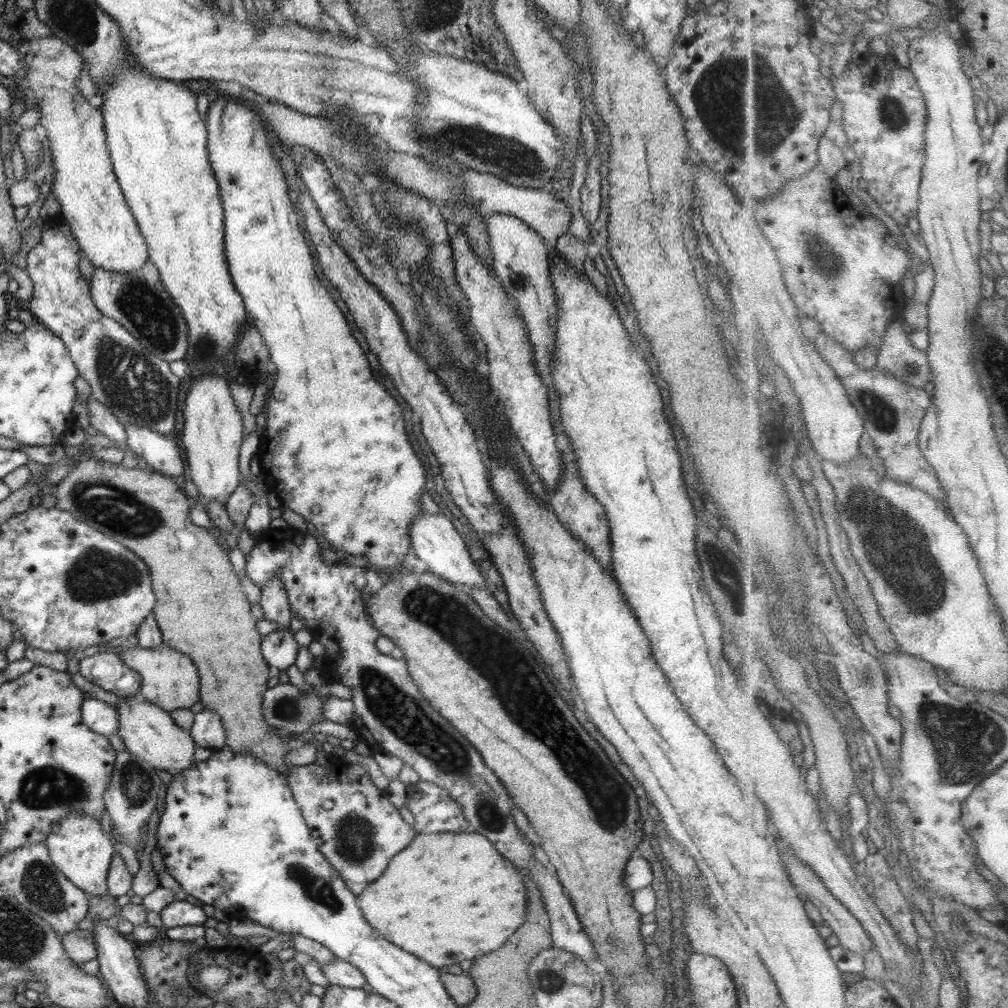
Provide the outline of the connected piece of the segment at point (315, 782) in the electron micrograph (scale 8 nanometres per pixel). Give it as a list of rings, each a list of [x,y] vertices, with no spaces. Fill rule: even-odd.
[[[331,759],[327,765],[318,765],[315,762],[308,765],[294,765],[286,779],[295,801],[299,804],[302,816],[310,827],[311,835],[317,842],[318,850],[356,896],[361,895],[369,884],[384,873],[393,856],[406,848],[417,835],[414,828],[402,819],[394,802],[389,801],[389,791],[378,788],[372,782],[362,763]]]

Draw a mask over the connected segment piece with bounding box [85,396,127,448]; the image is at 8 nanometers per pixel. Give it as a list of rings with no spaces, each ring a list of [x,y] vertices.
[[[93,396],[86,399],[85,403],[89,410],[89,424],[92,424],[92,428],[96,428],[100,434],[114,440],[118,448],[122,448],[122,445],[127,443],[123,423],[112,414],[105,404],[97,401]]]

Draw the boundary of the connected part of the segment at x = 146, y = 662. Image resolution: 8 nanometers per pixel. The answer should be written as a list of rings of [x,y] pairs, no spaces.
[[[115,642],[99,646],[103,652],[114,650],[117,647],[118,657],[127,665],[127,668],[139,672],[141,688],[138,694],[152,704],[171,713],[178,709],[199,708],[201,696],[199,695],[199,674],[196,666],[187,655],[177,652],[167,645],[152,648],[142,648],[139,645],[134,648],[120,648]]]

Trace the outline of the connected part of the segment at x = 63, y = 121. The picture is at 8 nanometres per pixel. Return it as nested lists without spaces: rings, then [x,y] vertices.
[[[53,35],[26,38],[16,46],[16,50],[22,62],[25,62],[25,75],[14,80],[20,94],[15,94],[13,90],[11,93],[14,99],[24,101],[26,110],[34,107],[40,109],[38,125],[46,132],[56,171],[50,195],[60,204],[58,218],[64,220],[71,228],[71,234],[79,245],[79,256],[86,257],[94,267],[117,273],[128,274],[140,268],[148,260],[148,246],[114,175],[106,145],[104,116],[100,107],[89,104],[75,85],[76,79],[81,75],[83,57],[73,46]]]

